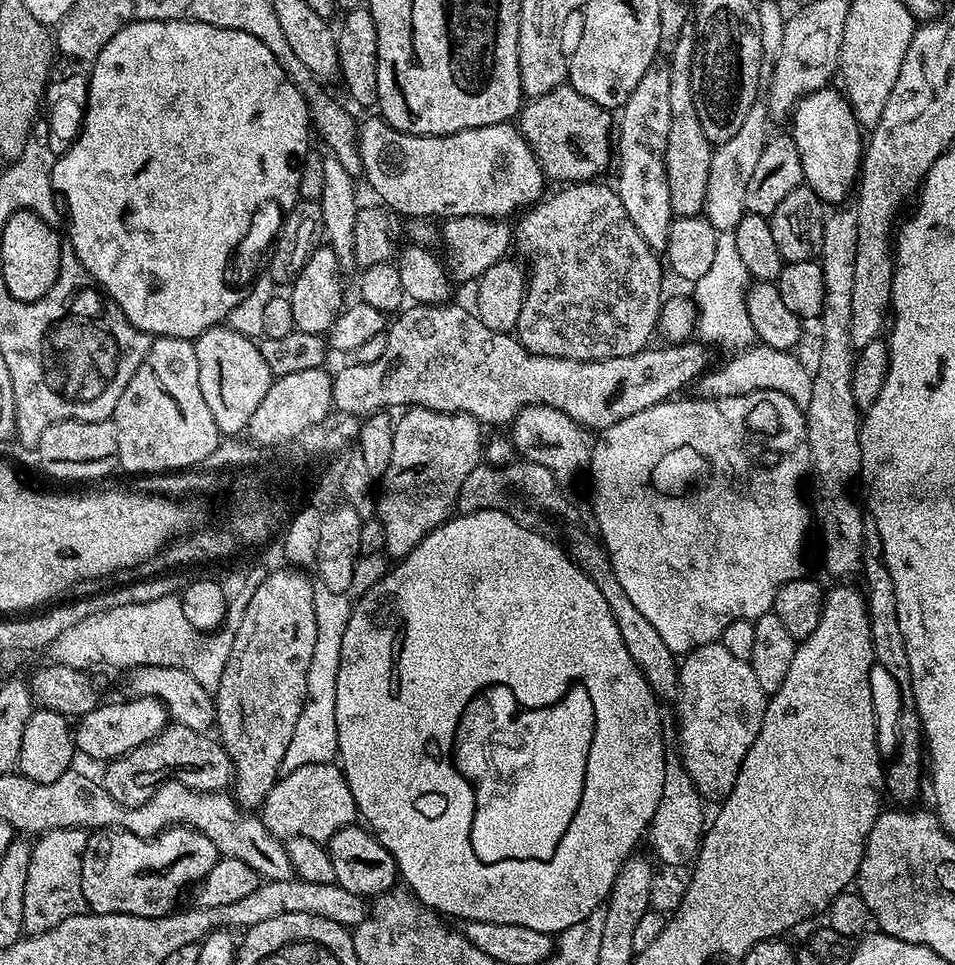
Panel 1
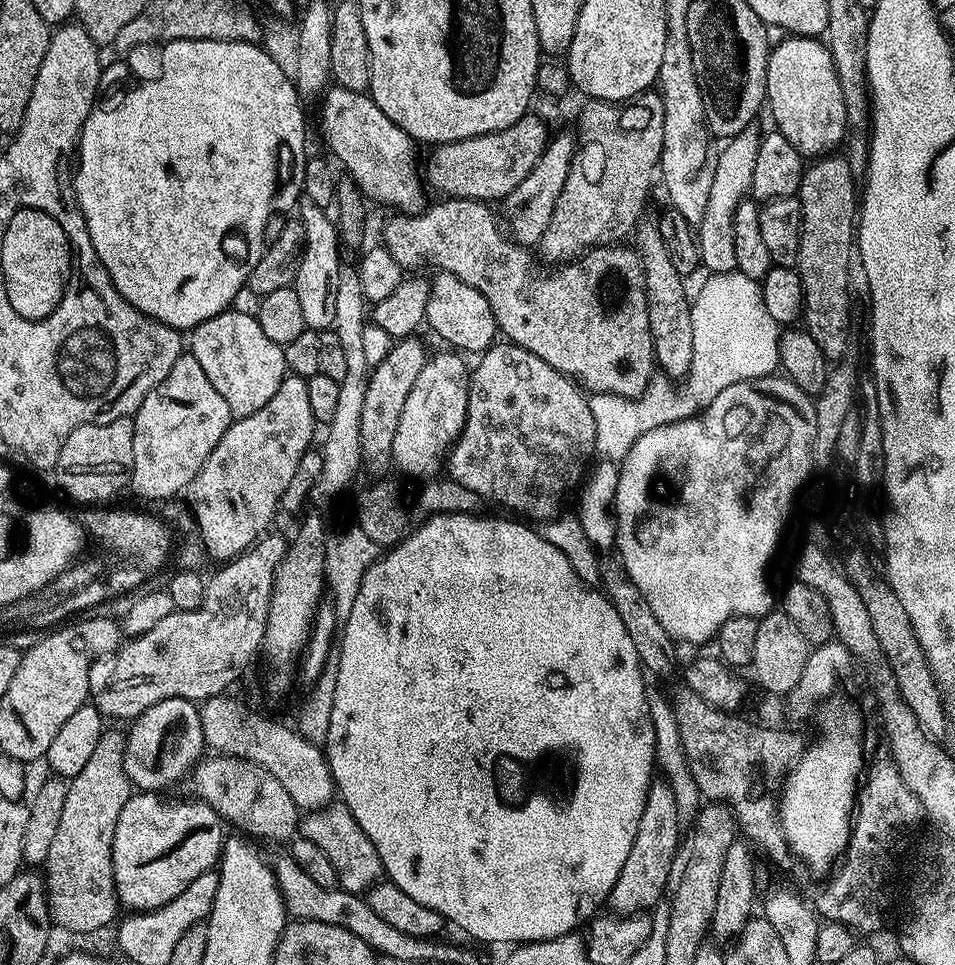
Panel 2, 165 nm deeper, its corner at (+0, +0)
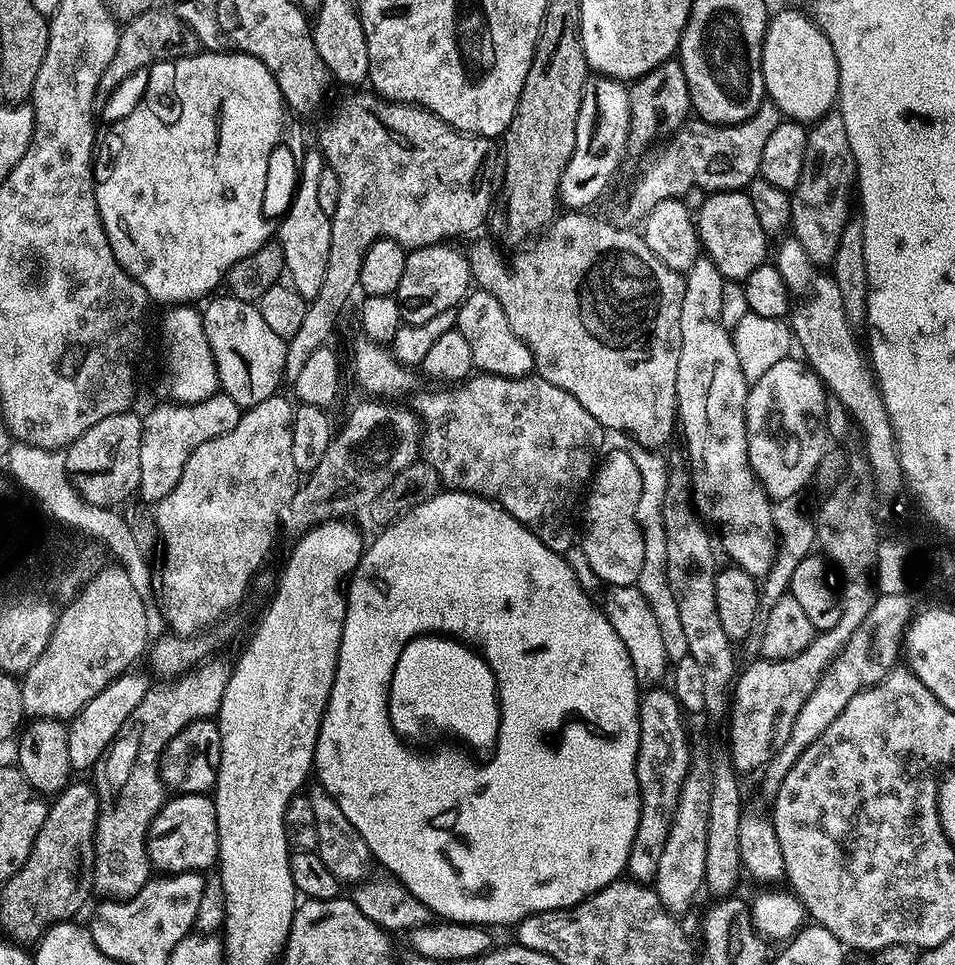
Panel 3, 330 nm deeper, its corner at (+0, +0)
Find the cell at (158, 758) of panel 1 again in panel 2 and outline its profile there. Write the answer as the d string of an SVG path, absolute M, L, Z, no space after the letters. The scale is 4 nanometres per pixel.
M208 754L196 761L191 776L192 784L196 787L195 795L211 806L220 819L229 825L245 824L261 832L266 839L280 844L276 846L284 846L297 839L301 809L296 807L294 798L286 794L282 782L278 782L278 778L274 778L274 774L262 766L236 756Z

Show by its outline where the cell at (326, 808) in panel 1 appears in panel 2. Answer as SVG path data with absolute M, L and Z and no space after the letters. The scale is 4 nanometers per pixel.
M333 802L314 812L301 815L299 835L303 839L314 842L330 858L330 866L334 866L339 887L347 892L367 893L369 888L381 883L384 867L378 858L378 850L374 850L374 842L366 838L366 830L354 822L354 814L343 802Z

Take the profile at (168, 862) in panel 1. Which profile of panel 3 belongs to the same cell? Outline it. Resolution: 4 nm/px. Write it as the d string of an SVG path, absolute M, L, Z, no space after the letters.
M176 794L165 799L160 812L152 820L146 839L148 863L160 874L177 872L203 873L217 863L220 847L218 846L218 822L213 797L208 794Z

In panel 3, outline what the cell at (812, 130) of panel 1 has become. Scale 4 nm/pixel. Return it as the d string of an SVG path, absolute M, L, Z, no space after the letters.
M788 8L769 19L762 50L762 74L767 99L778 106L781 117L815 122L837 107L840 75L834 46L830 46L811 15L803 16Z

